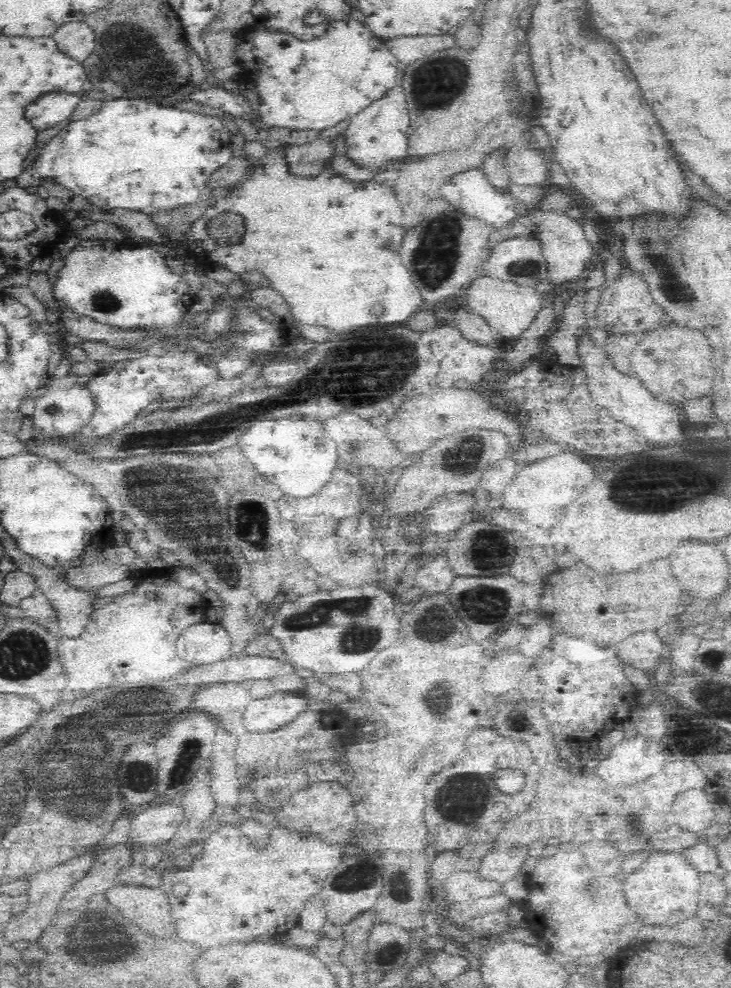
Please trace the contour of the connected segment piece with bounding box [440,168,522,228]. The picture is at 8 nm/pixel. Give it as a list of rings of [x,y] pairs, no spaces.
[[[468,170],[468,172],[460,172],[460,174],[454,174],[450,176],[450,180],[446,180],[446,184],[440,186],[440,194],[444,200],[448,200],[452,206],[460,208],[462,213],[467,213],[471,216],[476,216],[488,220],[490,224],[496,224],[496,228],[504,226],[508,222],[511,222],[522,210],[514,210],[516,206],[515,200],[509,196],[502,196],[498,194],[484,178],[482,170]]]

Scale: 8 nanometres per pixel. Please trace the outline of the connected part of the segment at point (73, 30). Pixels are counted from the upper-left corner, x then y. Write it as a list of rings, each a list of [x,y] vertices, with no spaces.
[[[68,22],[54,32],[58,48],[81,63],[95,50],[94,29],[87,22]]]

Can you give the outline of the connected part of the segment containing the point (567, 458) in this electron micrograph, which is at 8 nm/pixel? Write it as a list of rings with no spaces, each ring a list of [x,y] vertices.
[[[562,452],[558,456],[550,456],[546,460],[538,460],[530,466],[521,466],[520,472],[512,480],[512,484],[504,490],[504,506],[506,508],[528,508],[528,506],[552,506],[564,508],[570,502],[578,500],[584,486],[588,486],[596,478],[596,468],[572,452]]]

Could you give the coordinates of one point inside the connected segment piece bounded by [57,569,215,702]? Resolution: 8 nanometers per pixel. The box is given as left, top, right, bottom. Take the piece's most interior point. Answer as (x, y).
(125, 640)

